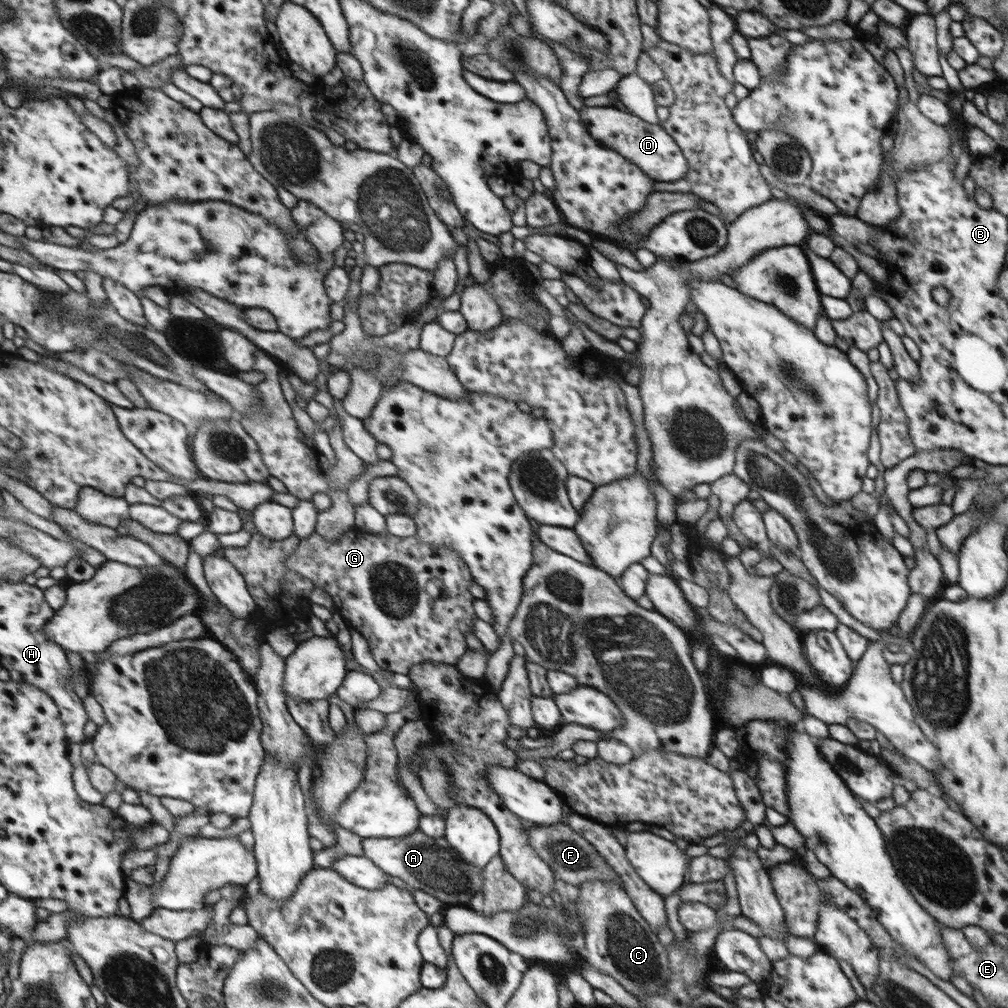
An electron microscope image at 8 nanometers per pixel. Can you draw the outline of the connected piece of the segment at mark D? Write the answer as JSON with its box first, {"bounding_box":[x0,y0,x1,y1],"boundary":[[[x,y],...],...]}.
{"bounding_box":[579,107,689,182],"boundary":[[[583,107],[579,111],[582,121],[589,126],[590,136],[608,149],[622,154],[628,161],[638,165],[656,181],[670,182],[684,179],[689,170],[686,158],[673,138],[659,125],[650,124],[628,111],[612,107]]]}

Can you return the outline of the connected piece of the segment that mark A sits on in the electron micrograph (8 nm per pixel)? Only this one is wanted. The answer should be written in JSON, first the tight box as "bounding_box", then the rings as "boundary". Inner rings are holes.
{"bounding_box":[360,829,483,906],"boundary":[[[420,829],[402,838],[360,839],[361,854],[369,858],[386,874],[396,876],[413,886],[438,898],[442,903],[469,906],[474,894],[483,889],[483,868],[466,862],[461,853],[445,838],[434,839]]]}

